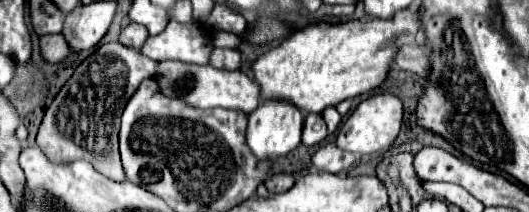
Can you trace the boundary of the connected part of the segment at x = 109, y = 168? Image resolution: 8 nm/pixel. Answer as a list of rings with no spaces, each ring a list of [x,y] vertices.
[[[121,43],[101,45],[75,69],[71,79],[49,105],[37,133],[37,145],[49,155],[49,159],[61,163],[67,163],[69,159],[99,159],[99,171],[109,179],[125,181],[117,145],[121,111],[137,91],[139,83],[153,77],[153,71],[155,63],[145,59],[137,49],[129,49]]]

